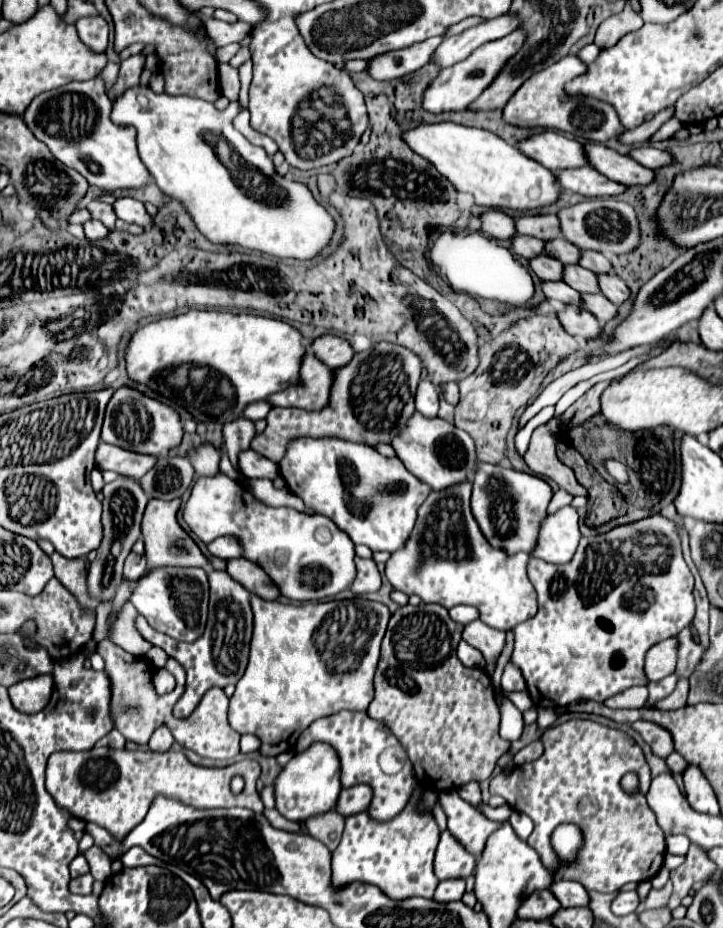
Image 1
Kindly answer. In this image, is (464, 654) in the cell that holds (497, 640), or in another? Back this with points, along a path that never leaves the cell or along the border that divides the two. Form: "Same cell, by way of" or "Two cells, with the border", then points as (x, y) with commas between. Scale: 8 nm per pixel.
Two cells, with the border (462, 639), (468, 642), (470, 646), (477, 648), (484, 655), (487, 667)

